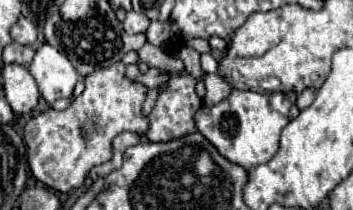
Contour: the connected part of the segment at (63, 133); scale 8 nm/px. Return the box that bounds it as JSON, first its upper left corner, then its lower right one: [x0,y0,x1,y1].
[24,63,148,193]

